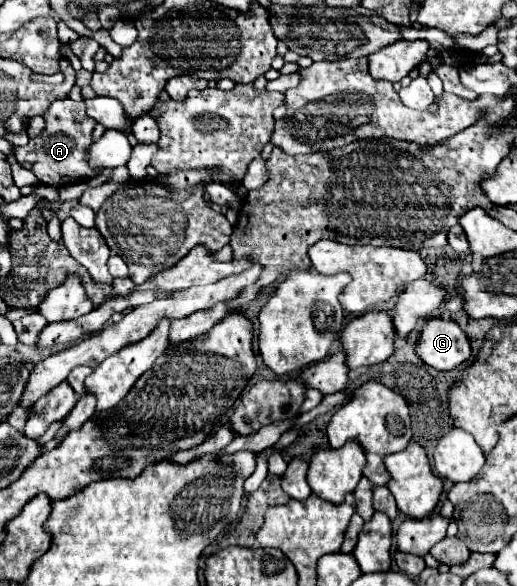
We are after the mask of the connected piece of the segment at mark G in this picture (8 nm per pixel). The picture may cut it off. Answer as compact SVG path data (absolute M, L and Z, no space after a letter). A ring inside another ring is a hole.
M433 317L421 329L415 353L437 371L451 371L471 357L471 345L455 321Z

